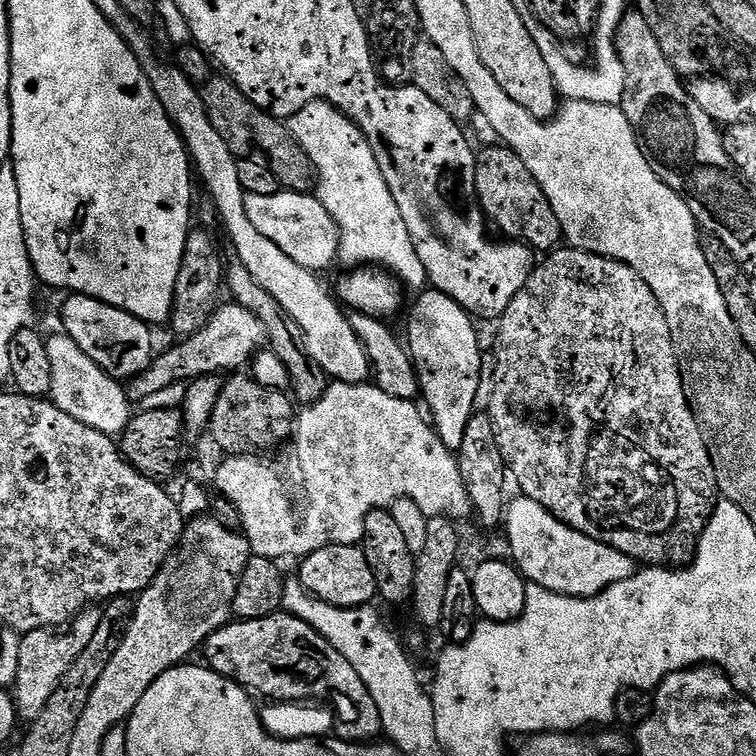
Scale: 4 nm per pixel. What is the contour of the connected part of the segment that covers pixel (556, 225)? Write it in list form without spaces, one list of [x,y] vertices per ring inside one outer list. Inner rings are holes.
[[[507,146],[485,147],[476,157],[476,202],[485,214],[487,223],[501,232],[501,237],[512,242],[527,244],[529,248],[540,254],[548,254],[561,243],[562,233],[558,214],[554,214],[554,206],[546,198],[542,186],[526,170],[526,162],[518,158],[518,154]]]

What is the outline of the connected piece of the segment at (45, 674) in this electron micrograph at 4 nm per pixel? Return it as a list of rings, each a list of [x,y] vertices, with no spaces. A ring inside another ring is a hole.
[[[90,606],[69,623],[64,630],[66,632],[55,633],[54,638],[48,638],[50,634],[47,629],[27,632],[21,637],[18,674],[14,685],[16,709],[21,721],[31,722],[42,714],[42,710],[46,706],[46,702],[50,702],[54,690],[58,690],[58,682],[62,682],[66,670],[70,670],[70,666],[74,666],[74,658],[78,658],[78,654],[82,654],[82,650],[86,650],[91,639],[94,638],[102,616],[103,611],[99,607]]]

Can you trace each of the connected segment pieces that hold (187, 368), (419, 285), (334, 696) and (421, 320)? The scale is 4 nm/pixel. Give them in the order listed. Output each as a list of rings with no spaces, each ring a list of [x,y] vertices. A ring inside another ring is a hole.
[[[235,302],[221,303],[216,313],[210,318],[202,330],[193,336],[185,336],[173,348],[165,352],[157,351],[152,361],[134,377],[127,381],[126,391],[129,401],[139,402],[168,386],[183,384],[199,379],[201,376],[215,374],[232,374],[249,363],[257,352],[265,347],[268,335],[258,318],[258,314],[250,314],[240,304]]]
[[[325,100],[310,102],[305,108],[298,110],[298,114],[287,117],[286,123],[298,146],[306,150],[306,158],[310,158],[318,177],[318,187],[314,192],[316,199],[322,202],[322,206],[326,206],[330,218],[334,218],[334,222],[340,227],[339,259],[345,260],[348,266],[379,266],[391,272],[409,289],[423,289],[428,284],[428,275],[422,262],[418,262],[418,250],[414,250],[410,230],[406,230],[402,210],[398,210],[398,202],[394,202],[394,194],[390,194],[390,186],[386,186],[386,178],[382,178],[378,158],[374,158],[374,150],[370,150],[370,142],[358,125]]]
[[[283,610],[276,612],[266,618],[254,618],[253,620],[236,620],[224,625],[202,645],[202,653],[206,659],[207,667],[212,671],[222,674],[228,680],[234,680],[243,688],[253,693],[261,692],[269,696],[272,702],[316,702],[320,701],[327,705],[332,711],[335,720],[334,732],[339,739],[353,742],[372,742],[383,733],[382,714],[378,714],[378,705],[366,690],[366,682],[358,678],[358,670],[314,630],[302,618],[291,616]]]
[[[433,288],[421,291],[408,322],[406,344],[419,378],[420,393],[431,412],[430,418],[439,440],[451,450],[459,453],[466,434],[466,426],[476,412],[479,382],[482,371],[482,350],[475,321],[460,304],[449,295]]]

